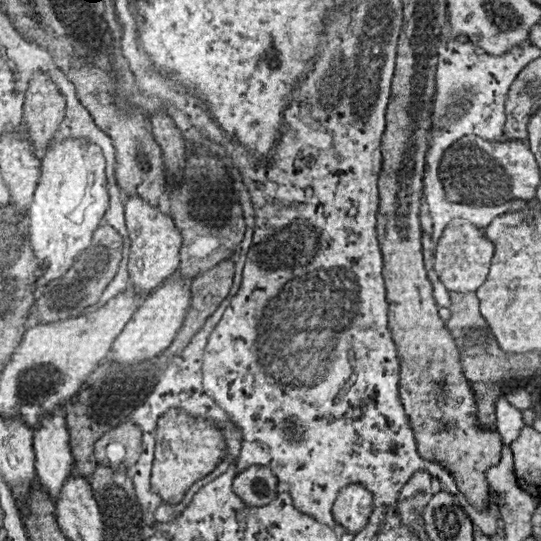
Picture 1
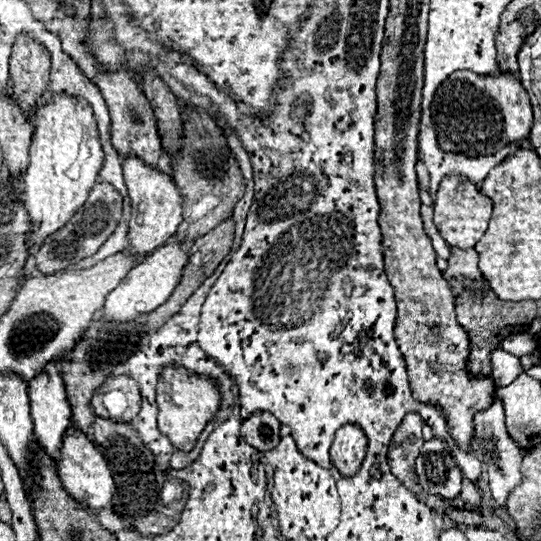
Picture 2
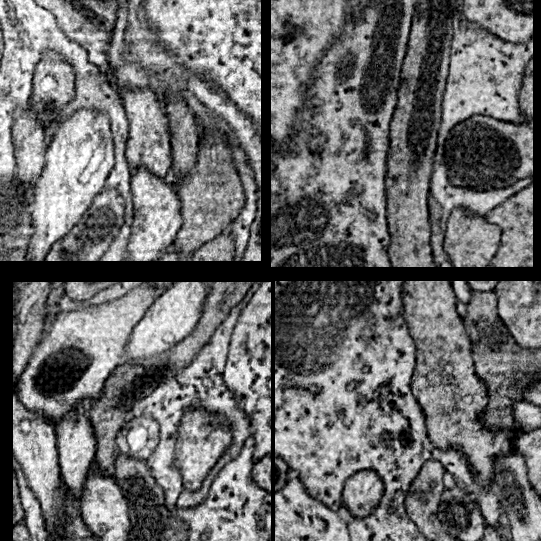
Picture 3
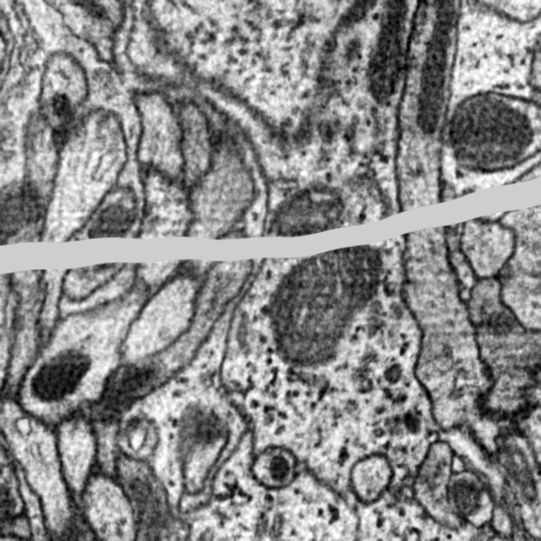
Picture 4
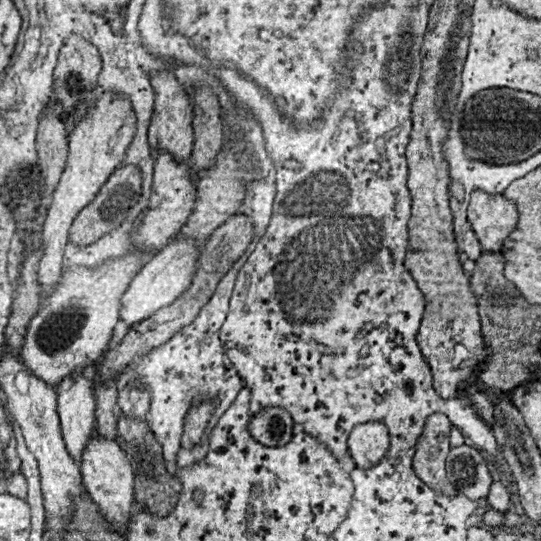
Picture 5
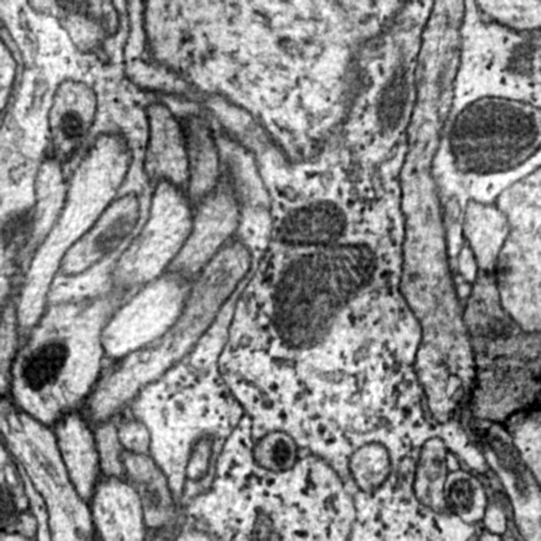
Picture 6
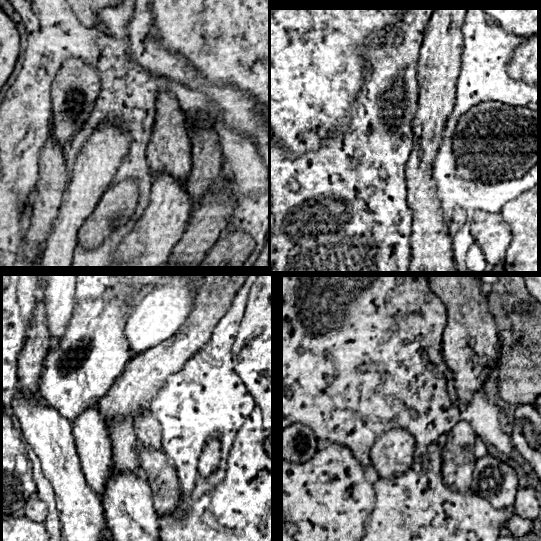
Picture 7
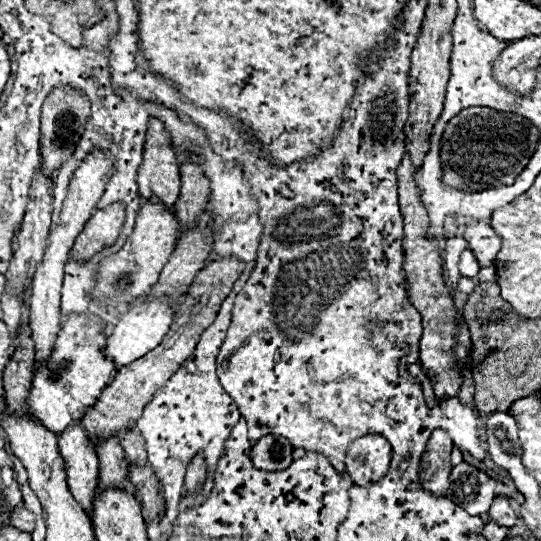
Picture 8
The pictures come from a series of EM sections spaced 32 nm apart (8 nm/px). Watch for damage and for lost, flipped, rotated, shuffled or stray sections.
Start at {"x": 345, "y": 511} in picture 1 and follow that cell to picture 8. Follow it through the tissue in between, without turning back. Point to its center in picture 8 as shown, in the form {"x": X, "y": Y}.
{"x": 369, "y": 457}

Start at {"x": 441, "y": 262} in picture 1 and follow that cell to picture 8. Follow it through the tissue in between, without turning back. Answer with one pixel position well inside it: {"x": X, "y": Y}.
{"x": 485, "y": 244}

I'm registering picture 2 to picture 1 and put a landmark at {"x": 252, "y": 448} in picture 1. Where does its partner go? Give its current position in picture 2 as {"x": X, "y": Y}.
{"x": 254, "y": 394}

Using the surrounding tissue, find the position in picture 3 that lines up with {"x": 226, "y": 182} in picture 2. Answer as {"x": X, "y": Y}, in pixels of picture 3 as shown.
{"x": 231, "y": 193}

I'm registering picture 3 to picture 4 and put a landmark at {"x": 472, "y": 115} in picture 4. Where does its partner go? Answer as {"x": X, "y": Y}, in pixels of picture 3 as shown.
{"x": 462, "y": 137}

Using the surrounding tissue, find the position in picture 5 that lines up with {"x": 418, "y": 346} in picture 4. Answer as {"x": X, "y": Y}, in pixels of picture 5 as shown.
{"x": 421, "y": 315}

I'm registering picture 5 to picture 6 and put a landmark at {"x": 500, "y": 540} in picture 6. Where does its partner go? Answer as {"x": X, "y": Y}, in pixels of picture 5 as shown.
{"x": 504, "y": 516}

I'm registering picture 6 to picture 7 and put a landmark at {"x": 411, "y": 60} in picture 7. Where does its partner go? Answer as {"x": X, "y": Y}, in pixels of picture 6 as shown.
{"x": 409, "y": 66}

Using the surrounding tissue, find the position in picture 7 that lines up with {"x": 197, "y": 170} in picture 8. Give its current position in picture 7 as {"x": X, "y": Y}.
{"x": 207, "y": 149}

